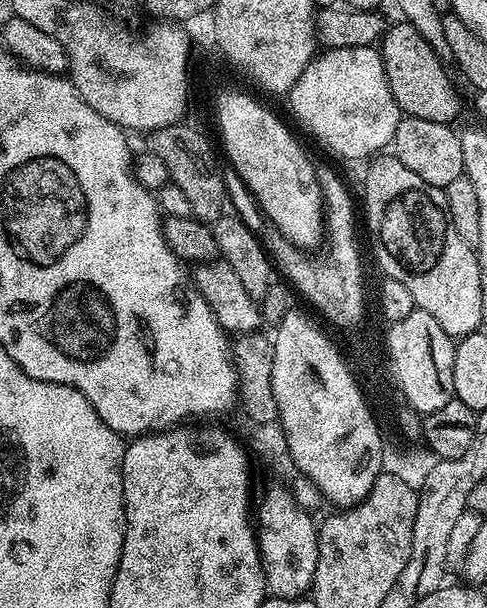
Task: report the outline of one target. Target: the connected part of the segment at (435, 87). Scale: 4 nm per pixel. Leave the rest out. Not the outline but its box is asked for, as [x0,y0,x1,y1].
[380,21,462,124]

